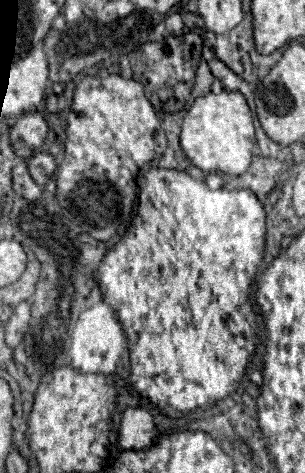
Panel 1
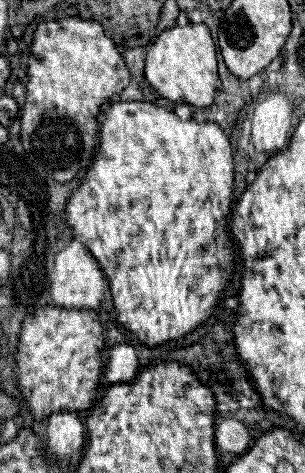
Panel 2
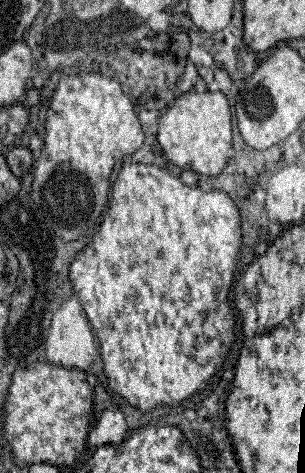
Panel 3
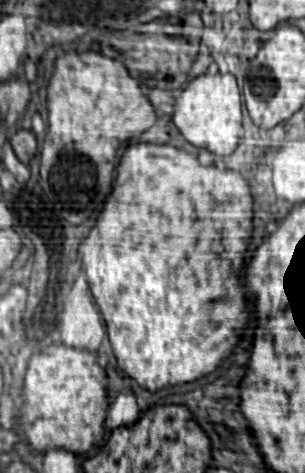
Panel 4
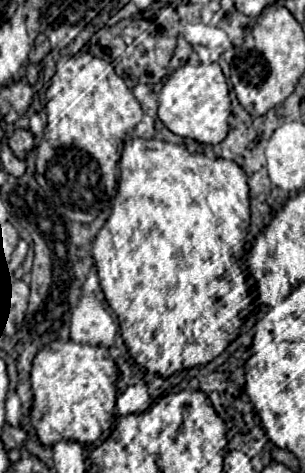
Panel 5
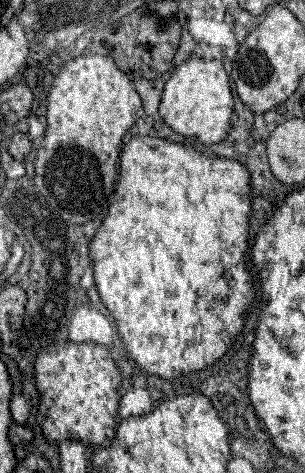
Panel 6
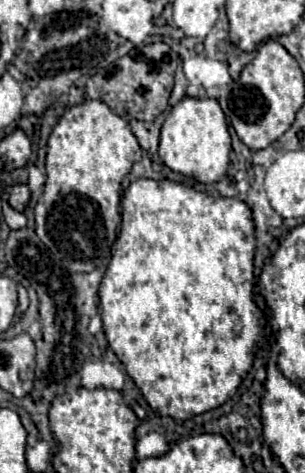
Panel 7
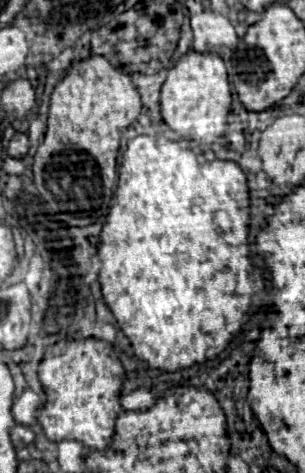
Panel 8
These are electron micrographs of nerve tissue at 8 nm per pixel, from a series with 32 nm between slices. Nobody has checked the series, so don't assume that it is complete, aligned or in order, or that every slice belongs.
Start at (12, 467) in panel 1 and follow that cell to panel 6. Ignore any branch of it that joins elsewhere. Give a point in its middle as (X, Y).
(20, 436)

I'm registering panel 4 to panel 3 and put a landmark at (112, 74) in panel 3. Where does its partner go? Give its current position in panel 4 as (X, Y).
(115, 55)

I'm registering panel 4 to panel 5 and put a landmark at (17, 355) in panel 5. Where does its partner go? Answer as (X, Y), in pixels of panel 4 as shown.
(14, 358)

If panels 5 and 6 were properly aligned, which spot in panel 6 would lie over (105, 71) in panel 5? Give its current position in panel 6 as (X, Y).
(108, 69)

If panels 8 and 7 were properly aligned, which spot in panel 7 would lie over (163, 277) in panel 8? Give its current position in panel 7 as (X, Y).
(172, 321)

